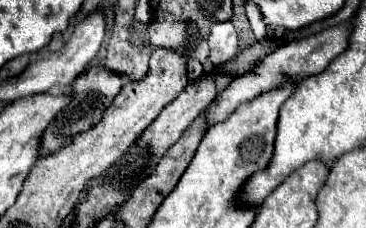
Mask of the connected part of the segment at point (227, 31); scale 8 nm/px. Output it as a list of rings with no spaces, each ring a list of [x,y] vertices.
[[[217,22],[211,26],[207,42],[211,48],[209,60],[213,66],[221,66],[229,62],[237,52],[237,30],[231,22]]]

